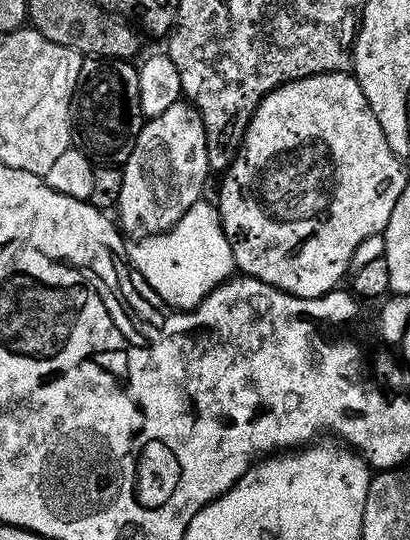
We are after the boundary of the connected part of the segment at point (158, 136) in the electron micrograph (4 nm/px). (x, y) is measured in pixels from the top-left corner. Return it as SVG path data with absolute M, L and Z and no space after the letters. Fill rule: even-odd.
M179 102L168 109L162 116L148 120L139 133L135 152L123 168L123 196L117 206L120 213L119 225L122 232L129 237L148 237L164 235L174 228L199 202L202 202L205 182L211 177L209 168L209 150L207 149L207 129L203 125L203 117L194 104Z

